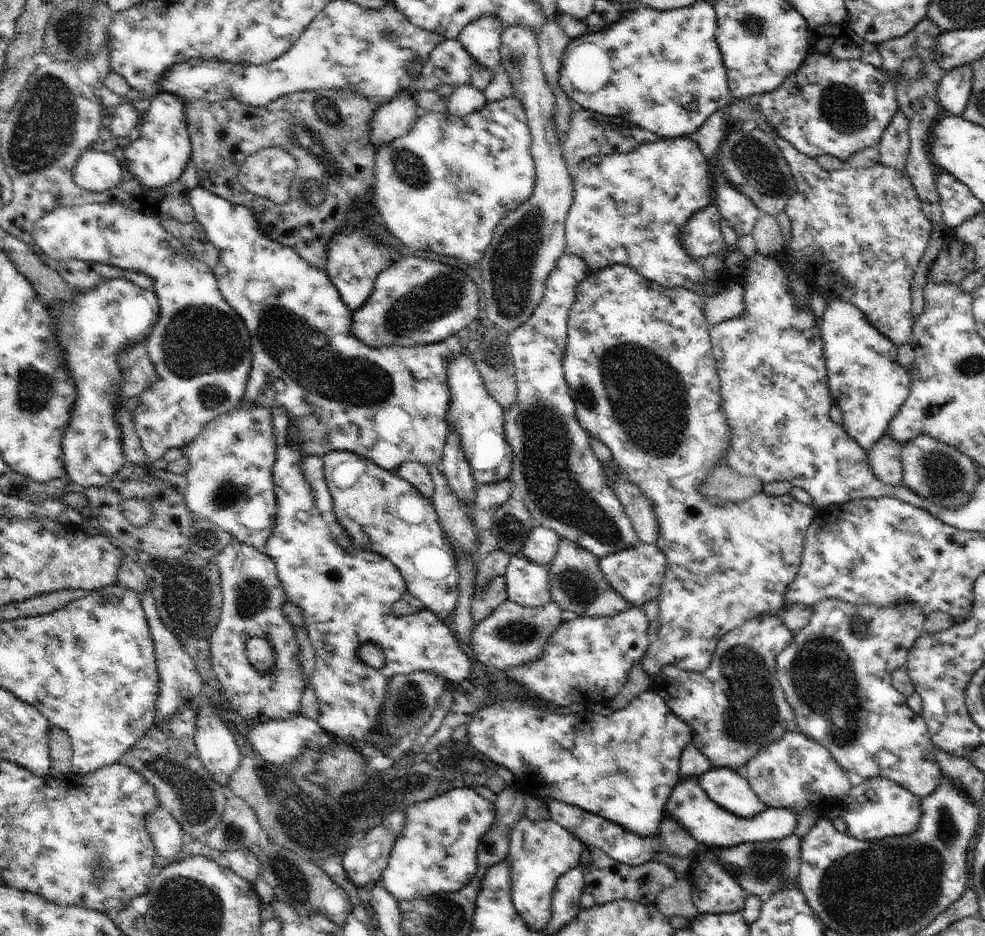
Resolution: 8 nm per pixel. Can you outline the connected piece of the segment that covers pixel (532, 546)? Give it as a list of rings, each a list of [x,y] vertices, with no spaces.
[[[542,525],[534,526],[518,556],[530,562],[536,562],[538,566],[549,565],[558,552],[560,540],[558,533],[554,530],[548,530]]]

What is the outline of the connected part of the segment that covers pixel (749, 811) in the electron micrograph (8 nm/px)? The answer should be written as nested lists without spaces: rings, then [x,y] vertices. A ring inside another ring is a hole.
[[[711,768],[698,776],[698,784],[716,804],[734,816],[754,818],[768,808],[742,773],[730,768]]]

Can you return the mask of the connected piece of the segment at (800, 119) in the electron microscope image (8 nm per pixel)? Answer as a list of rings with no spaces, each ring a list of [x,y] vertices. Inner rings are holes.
[[[814,52],[774,92],[762,94],[754,104],[777,136],[788,140],[796,150],[812,158],[834,156],[847,165],[852,154],[879,146],[883,132],[899,109],[892,78],[861,60],[838,60],[831,54]]]

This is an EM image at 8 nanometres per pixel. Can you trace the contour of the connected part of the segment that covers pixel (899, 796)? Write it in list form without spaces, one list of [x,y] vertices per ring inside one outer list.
[[[869,778],[849,792],[841,817],[846,821],[847,832],[858,840],[880,840],[912,834],[920,828],[920,797],[910,794],[906,788],[888,778]]]

